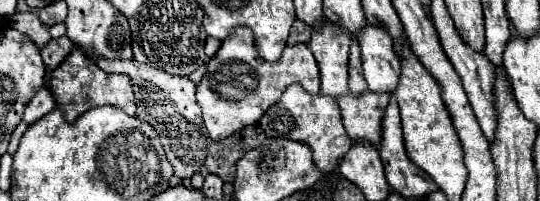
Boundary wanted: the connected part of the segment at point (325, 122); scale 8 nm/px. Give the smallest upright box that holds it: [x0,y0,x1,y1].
[259,84,351,174]

